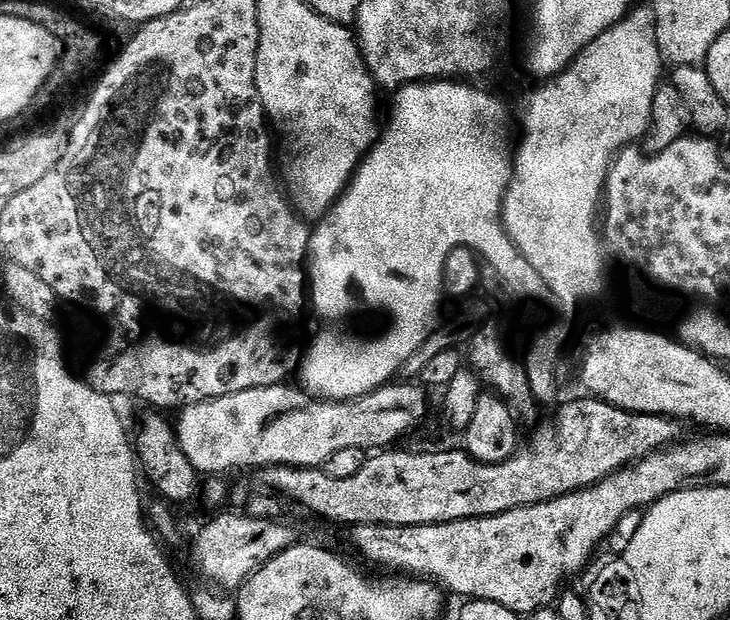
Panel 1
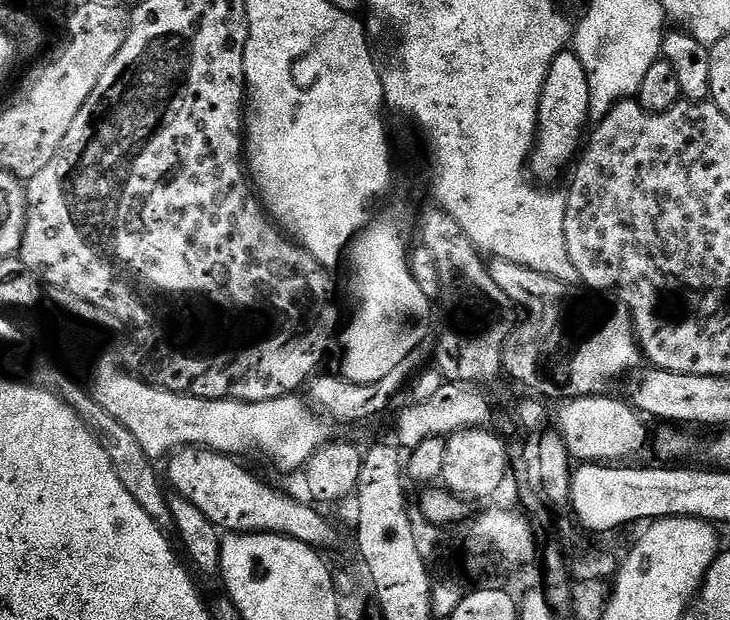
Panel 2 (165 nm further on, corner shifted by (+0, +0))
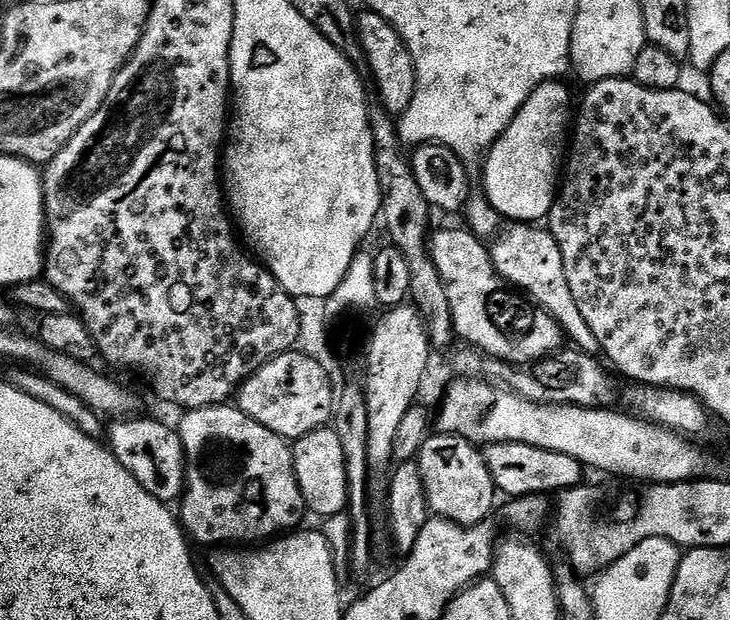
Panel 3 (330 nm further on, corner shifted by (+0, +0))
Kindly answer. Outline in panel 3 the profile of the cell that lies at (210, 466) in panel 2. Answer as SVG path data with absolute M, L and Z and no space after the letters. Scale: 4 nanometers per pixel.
M116 418L107 425L106 447L118 458L118 462L154 498L165 502L181 499L186 488L186 465L184 447L179 431L160 420L136 420L137 418Z

